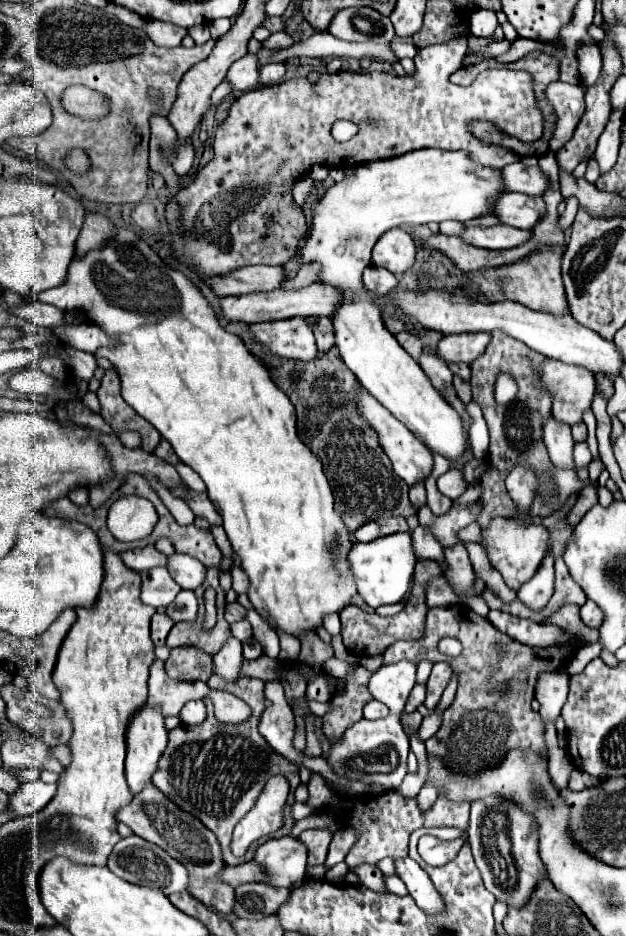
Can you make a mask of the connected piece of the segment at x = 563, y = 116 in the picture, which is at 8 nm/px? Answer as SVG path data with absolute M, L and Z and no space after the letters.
M554 82L546 88L546 100L556 114L554 136L550 138L550 150L556 152L562 148L564 140L570 140L574 128L584 114L584 92L580 86Z

